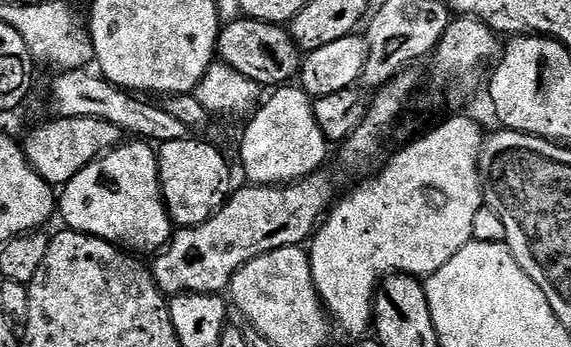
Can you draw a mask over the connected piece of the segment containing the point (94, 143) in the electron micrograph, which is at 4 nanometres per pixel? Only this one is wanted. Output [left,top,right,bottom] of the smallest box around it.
[24,118,124,186]

